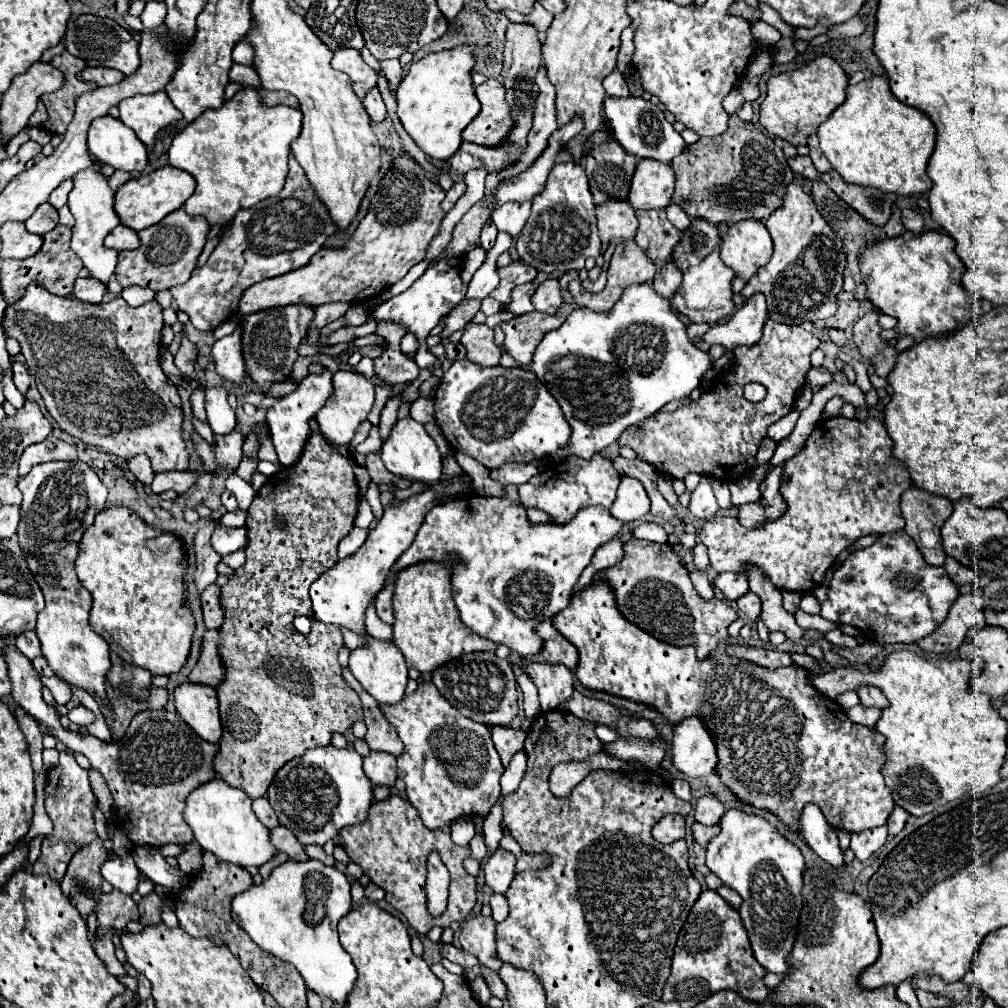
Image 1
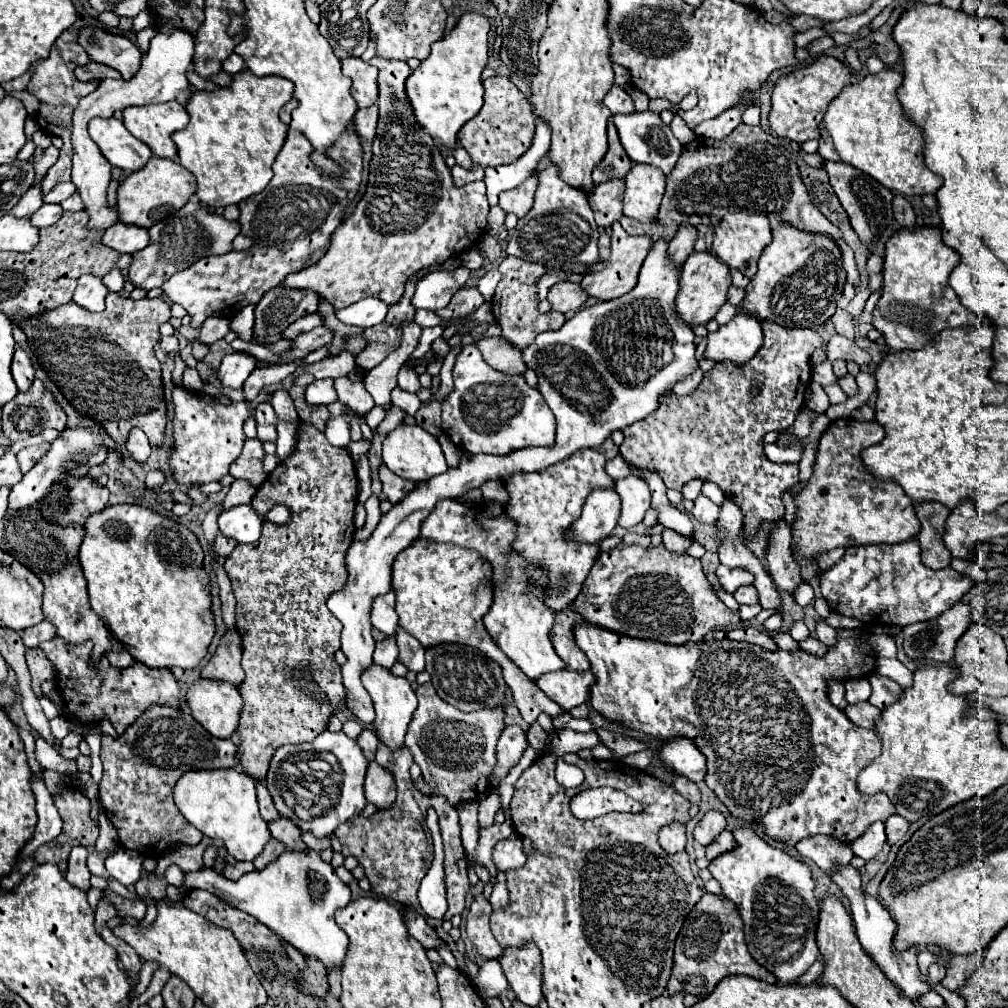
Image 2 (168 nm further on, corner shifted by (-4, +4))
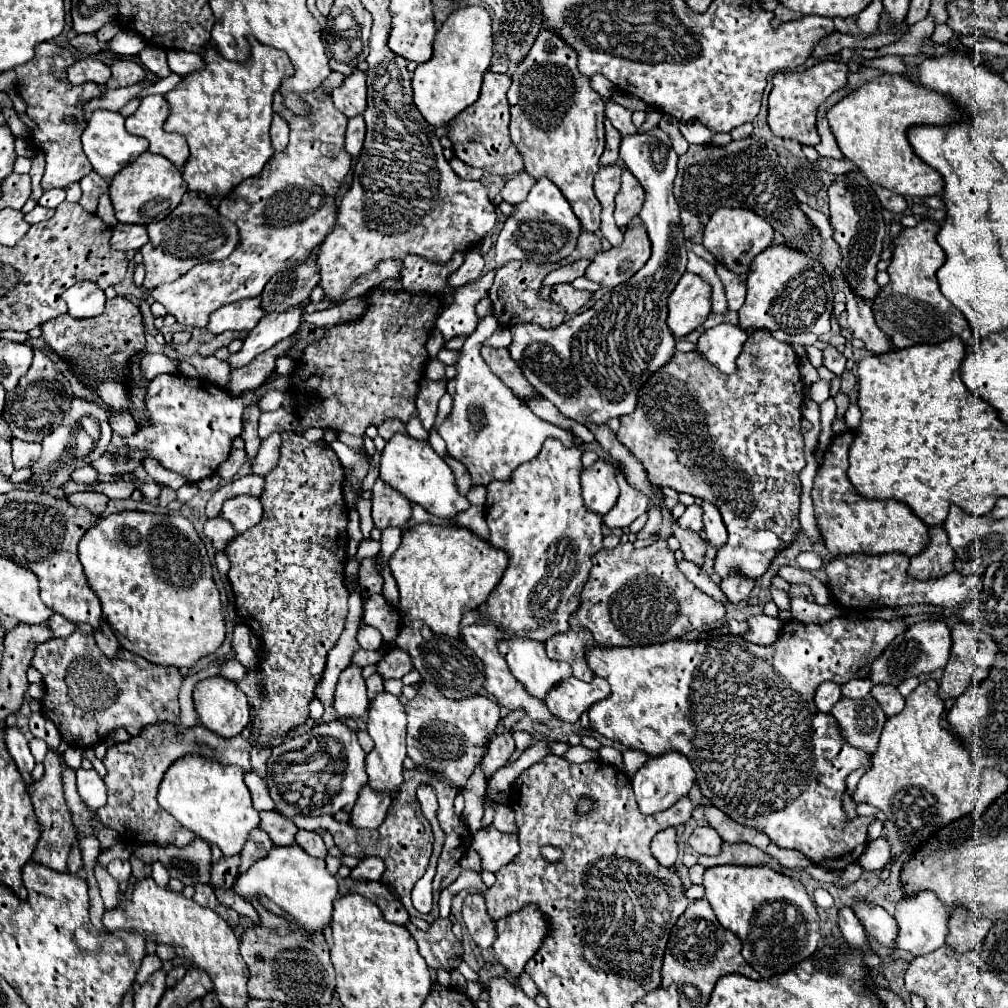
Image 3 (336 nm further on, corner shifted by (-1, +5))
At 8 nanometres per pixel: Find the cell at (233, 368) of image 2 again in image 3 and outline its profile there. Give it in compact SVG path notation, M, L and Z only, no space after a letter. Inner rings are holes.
M305 305L293 307L283 313L263 315L261 321L257 323L257 327L253 331L249 331L247 339L243 341L243 349L229 357L229 365L241 367L245 363L249 363L251 359L255 359L259 353L263 353L269 347L273 347L275 343L279 343L281 339L287 339L289 335L293 335L297 331L297 327L301 325L303 309L305 309Z

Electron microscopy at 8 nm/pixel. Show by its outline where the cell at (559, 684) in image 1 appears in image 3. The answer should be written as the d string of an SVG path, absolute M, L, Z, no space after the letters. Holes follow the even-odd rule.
M577 677L563 681L561 685L549 691L545 703L547 709L565 723L577 723L579 717L597 701L609 697L611 689L605 679L595 677L591 683L585 683Z

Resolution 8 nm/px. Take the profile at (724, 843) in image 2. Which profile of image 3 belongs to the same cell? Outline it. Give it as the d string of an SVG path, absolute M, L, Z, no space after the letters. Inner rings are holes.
M723 843L723 851L717 857L707 857L701 855L697 859L699 865L703 867L715 867L715 865L767 865L773 867L773 871L783 871L783 867L777 863L777 859L773 859L771 855L767 855L765 851L747 845L747 843L737 843L737 845L727 845ZM729 853L729 857L727 857Z

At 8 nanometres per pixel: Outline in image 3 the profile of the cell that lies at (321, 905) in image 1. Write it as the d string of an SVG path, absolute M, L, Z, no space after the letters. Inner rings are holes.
M295 843L289 847L273 847L269 855L253 863L253 867L243 873L233 887L241 897L257 897L269 911L307 931L331 923L333 899L339 893L337 879L327 871L325 861L307 855Z

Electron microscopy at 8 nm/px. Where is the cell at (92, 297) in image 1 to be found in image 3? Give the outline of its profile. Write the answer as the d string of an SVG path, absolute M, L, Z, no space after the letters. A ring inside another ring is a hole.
M81 281L69 287L63 293L63 299L69 307L69 315L75 319L97 317L105 309L105 295L93 281Z

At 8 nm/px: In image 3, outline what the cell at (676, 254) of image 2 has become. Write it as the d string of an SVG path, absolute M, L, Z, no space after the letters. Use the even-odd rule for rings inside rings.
M681 211L681 223L683 223L683 235L685 235L685 239L689 241L689 237L693 237L697 231L699 231L699 227L701 227L701 221L691 213L691 211Z

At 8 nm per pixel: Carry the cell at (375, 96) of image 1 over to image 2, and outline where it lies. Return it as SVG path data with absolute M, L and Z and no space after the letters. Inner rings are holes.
M376 104L368 106L364 110L358 110L356 118L354 118L354 126L356 126L356 132L362 140L372 140L376 136L376 126L378 126L378 108L376 108Z

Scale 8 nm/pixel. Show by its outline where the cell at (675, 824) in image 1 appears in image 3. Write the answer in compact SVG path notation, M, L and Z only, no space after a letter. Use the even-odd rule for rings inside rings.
M665 829L651 841L651 853L663 867L673 867L677 859L677 839L675 829Z

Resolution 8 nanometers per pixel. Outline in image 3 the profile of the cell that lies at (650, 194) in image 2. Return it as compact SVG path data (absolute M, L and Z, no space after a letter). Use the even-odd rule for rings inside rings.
M623 171L621 189L615 197L615 221L617 227L627 227L633 217L639 215L641 205L645 201L645 191L631 171Z

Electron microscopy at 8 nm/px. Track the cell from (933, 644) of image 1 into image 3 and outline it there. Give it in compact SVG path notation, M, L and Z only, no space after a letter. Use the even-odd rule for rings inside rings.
M923 621L913 627L909 627L903 635L893 639L889 647L873 661L871 667L871 683L881 683L881 685L893 685L899 687L907 677L917 677L925 673L933 673L935 669L941 669L947 665L951 651L951 631L945 623L941 621Z

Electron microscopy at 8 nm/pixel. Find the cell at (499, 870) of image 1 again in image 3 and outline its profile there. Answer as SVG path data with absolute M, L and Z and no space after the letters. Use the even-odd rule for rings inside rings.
M493 825L479 829L471 835L471 847L481 855L483 869L496 873L511 863L519 853L519 841L515 833L501 833Z

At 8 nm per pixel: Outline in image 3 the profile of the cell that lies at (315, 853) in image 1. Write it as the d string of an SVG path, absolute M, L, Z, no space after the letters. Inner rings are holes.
M301 829L301 831L297 833L295 841L297 841L297 845L301 845L301 847L303 847L303 851L305 851L307 855L321 857L321 859L325 859L325 857L327 857L327 847L325 847L325 843L323 843L323 839L321 839L321 835L319 835L319 833L303 831L303 829Z

